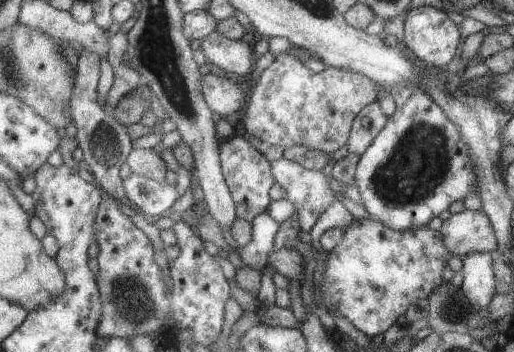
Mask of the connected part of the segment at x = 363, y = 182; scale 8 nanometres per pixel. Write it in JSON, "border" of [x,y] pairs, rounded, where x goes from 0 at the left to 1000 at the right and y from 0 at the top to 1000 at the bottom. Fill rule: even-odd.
{"border":[[[784,230],[768,236],[753,261],[767,284],[768,315],[698,446],[693,534],[704,585],[722,619],[759,651],[790,656],[827,645],[835,625],[854,614],[887,568],[901,568],[926,543],[930,554],[930,517],[909,412],[897,398],[887,358],[827,259],[800,230]]]}

